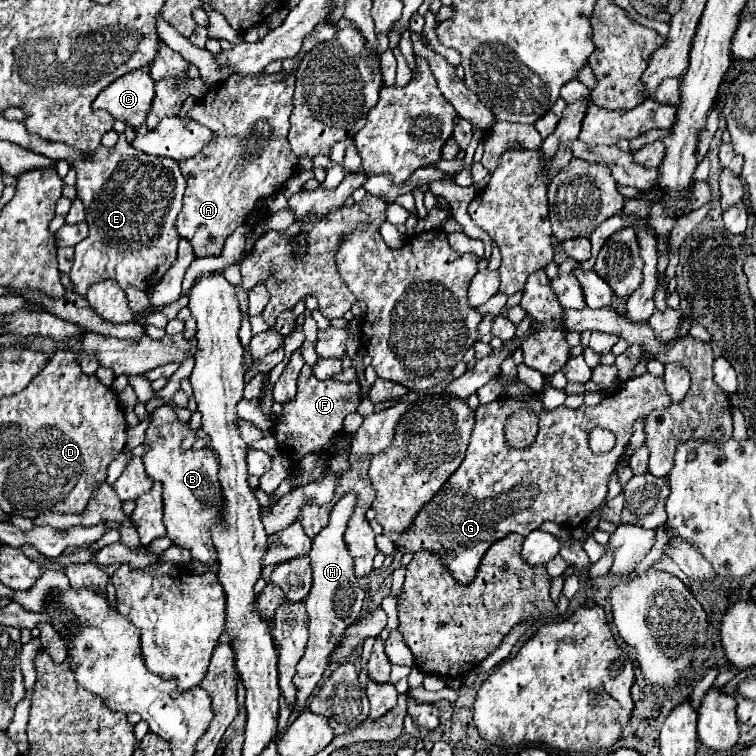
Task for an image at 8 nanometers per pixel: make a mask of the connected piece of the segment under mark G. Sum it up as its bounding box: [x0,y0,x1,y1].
[394,373,670,587]

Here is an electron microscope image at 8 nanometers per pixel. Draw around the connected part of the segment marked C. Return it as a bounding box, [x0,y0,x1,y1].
[92,67,154,129]

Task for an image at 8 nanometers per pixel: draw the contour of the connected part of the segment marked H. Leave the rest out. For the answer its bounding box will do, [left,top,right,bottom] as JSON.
[292,495,364,713]

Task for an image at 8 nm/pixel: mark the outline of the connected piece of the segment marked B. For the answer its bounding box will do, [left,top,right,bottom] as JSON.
[142,405,222,563]

